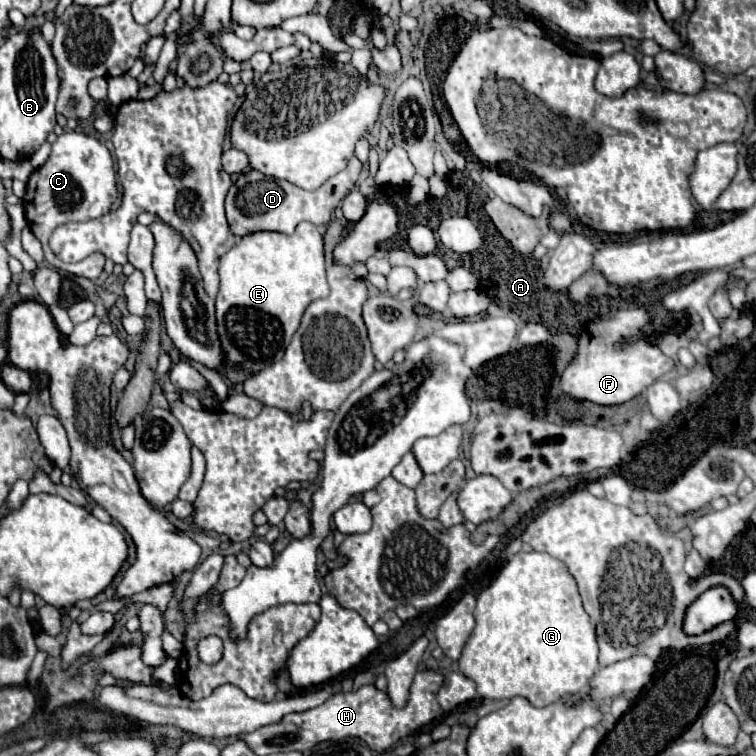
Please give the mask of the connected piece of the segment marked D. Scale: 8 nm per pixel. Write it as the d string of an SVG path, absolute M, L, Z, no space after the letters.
M353 157L341 173L327 179L317 191L305 191L285 179L273 179L263 175L261 171L247 169L245 173L239 173L237 181L231 185L225 197L227 223L237 237L245 237L257 231L277 231L291 235L301 221L309 221L313 225L329 225L335 207L351 189L355 189L359 175L361 163Z

